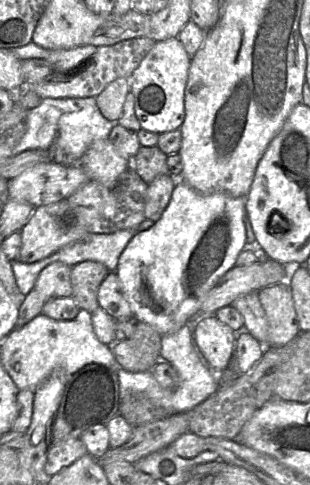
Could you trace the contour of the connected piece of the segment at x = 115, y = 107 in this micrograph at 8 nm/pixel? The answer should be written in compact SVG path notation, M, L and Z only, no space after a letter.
M121 77L108 84L96 97L97 106L105 119L117 123L129 91L130 78Z

